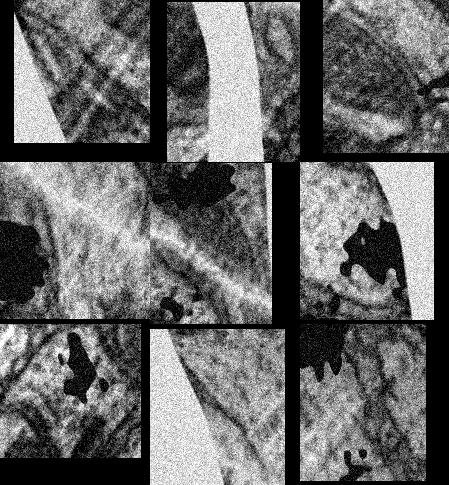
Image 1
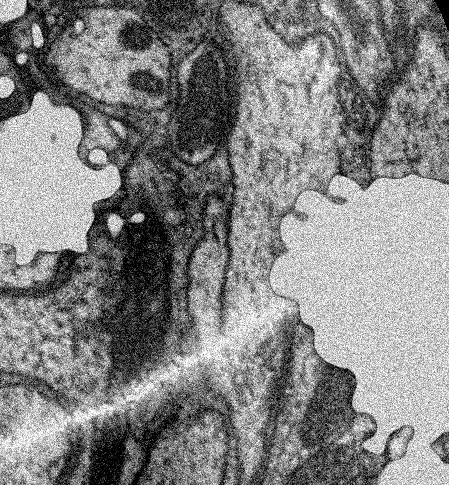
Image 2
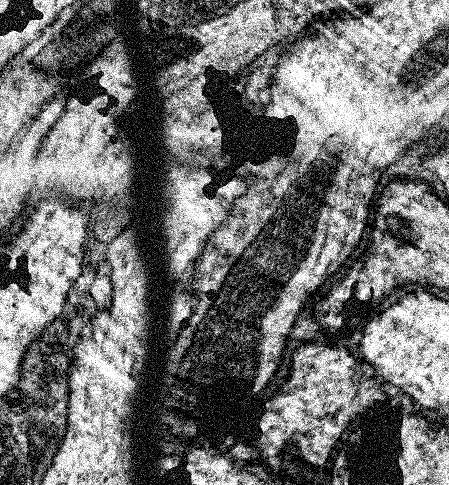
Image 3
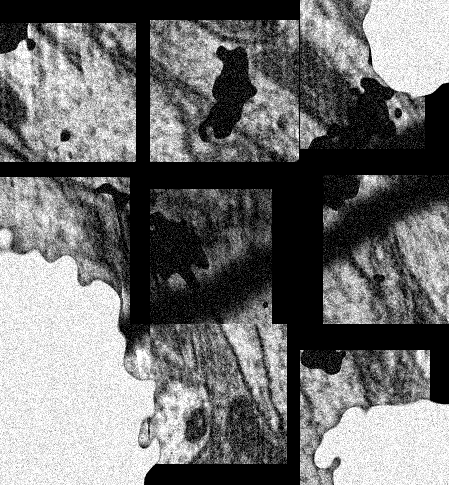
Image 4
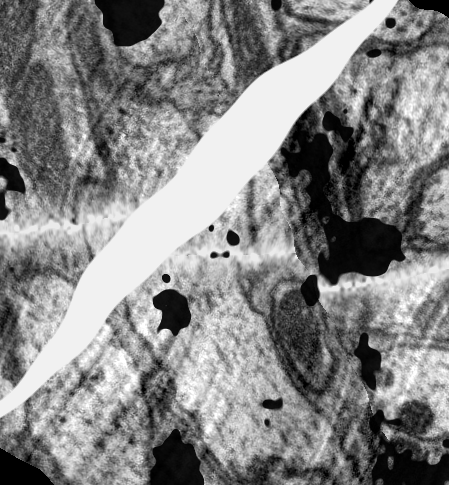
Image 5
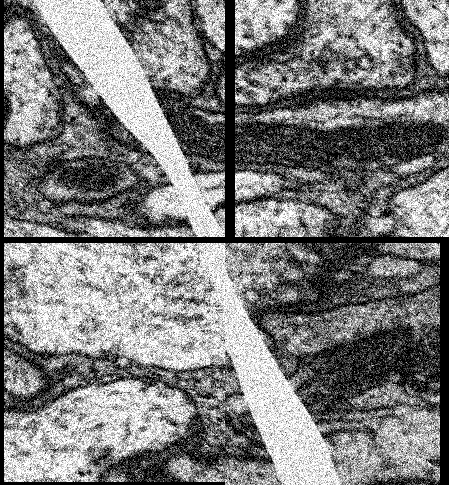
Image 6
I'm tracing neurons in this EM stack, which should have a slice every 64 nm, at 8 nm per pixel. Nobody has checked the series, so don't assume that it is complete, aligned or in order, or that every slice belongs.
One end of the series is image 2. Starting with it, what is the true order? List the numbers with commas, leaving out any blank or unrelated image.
2, 5, 6, 1, 3, 4

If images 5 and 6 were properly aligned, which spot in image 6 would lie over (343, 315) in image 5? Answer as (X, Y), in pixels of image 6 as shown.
(119, 137)

